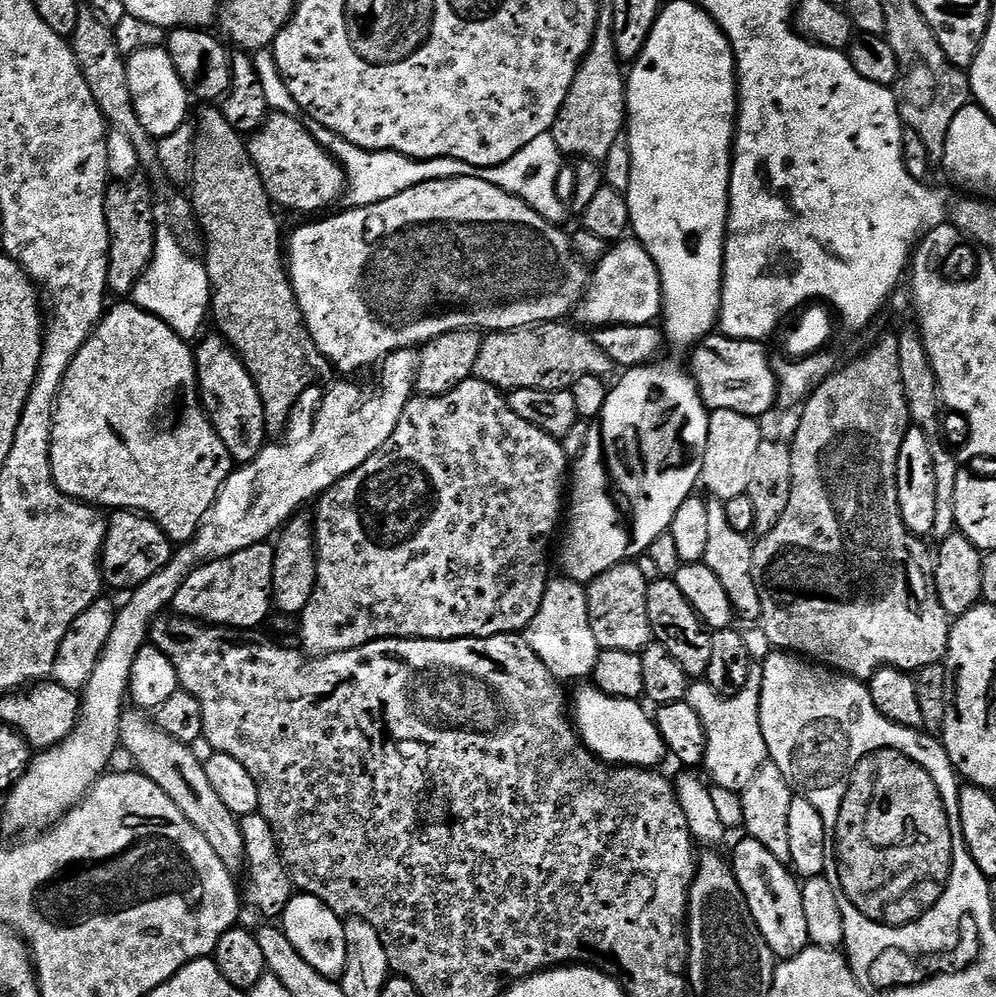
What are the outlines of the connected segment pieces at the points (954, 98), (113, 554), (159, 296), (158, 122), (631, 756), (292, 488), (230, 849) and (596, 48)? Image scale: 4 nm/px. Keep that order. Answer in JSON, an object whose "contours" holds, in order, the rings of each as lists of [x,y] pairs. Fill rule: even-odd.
{"contours":[[[[948,62],[943,63],[936,64],[933,68],[920,64],[909,72],[907,69],[903,84],[905,83],[904,88],[908,93],[899,101],[900,118],[904,121],[905,129],[909,133],[916,132],[921,136],[921,142],[928,151],[928,159],[936,166],[943,165],[946,134],[950,130],[950,122],[954,122],[954,114],[958,114],[958,110],[962,110],[970,103],[969,77],[965,73],[963,76],[960,73],[963,71],[959,67]]],[[[120,510],[113,516],[116,517],[107,521],[104,533],[102,580],[107,587],[109,584],[112,588],[135,590],[171,562],[174,544],[151,518],[131,510]]],[[[168,232],[157,241],[154,259],[137,281],[132,300],[137,307],[167,322],[176,335],[190,342],[201,335],[202,324],[210,312],[211,293],[207,267],[194,258],[188,260],[183,248]]],[[[163,47],[140,48],[126,60],[128,66],[128,85],[134,102],[134,110],[153,138],[169,136],[189,119],[188,100],[190,93],[179,77],[174,62]]],[[[595,686],[580,688],[576,692],[574,727],[584,747],[604,763],[652,770],[666,756],[666,749],[660,729],[653,717],[644,713],[643,707],[643,703],[634,700],[616,700]]],[[[409,349],[385,357],[380,366],[382,400],[352,384],[332,387],[319,409],[307,395],[299,397],[289,414],[284,433],[286,446],[265,445],[255,459],[228,476],[219,492],[224,500],[216,500],[224,504],[220,518],[234,520],[232,526],[240,528],[240,536],[244,536],[244,524],[248,524],[248,536],[257,544],[271,539],[302,504],[327,493],[389,440],[412,398],[418,365],[419,355]],[[310,413],[316,414],[312,417]]],[[[140,710],[125,711],[124,717],[120,719],[120,742],[123,751],[132,755],[132,760],[137,769],[143,775],[153,780],[161,790],[171,798],[186,814],[186,818],[197,830],[210,842],[214,854],[225,862],[232,860],[243,861],[244,835],[240,829],[240,820],[230,810],[226,810],[222,798],[214,794],[214,786],[210,786],[210,778],[206,778],[204,765],[198,762],[192,753],[191,747],[183,740],[175,740],[163,728],[152,724],[147,720],[145,713]]],[[[597,27],[596,37],[592,40],[590,50],[584,55],[580,69],[576,71],[574,82],[566,94],[566,102],[562,102],[562,110],[556,121],[552,123],[550,135],[558,146],[558,150],[565,157],[579,158],[581,160],[594,160],[602,162],[606,154],[610,154],[610,146],[625,131],[626,128],[626,76],[622,71],[622,61],[616,55],[616,40],[612,36],[611,27]]]]}

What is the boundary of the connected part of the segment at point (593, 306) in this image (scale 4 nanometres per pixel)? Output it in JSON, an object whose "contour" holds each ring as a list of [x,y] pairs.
{"contour":[[[625,238],[613,243],[595,268],[590,276],[588,291],[578,305],[581,325],[652,324],[655,316],[657,319],[661,315],[660,271],[650,254],[635,239]]]}

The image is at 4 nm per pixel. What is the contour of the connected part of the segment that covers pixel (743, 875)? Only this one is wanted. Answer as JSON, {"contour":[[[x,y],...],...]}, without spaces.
{"contour":[[[743,839],[737,842],[736,849],[730,855],[730,867],[744,895],[747,915],[763,947],[768,947],[774,955],[780,956],[776,958],[792,960],[810,944],[801,881],[793,875],[789,865],[774,858],[774,854],[770,854],[762,842]]]}

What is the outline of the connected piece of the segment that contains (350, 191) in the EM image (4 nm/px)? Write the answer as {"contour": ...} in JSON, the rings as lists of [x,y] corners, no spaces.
{"contour":[[[327,130],[321,131],[318,139],[332,159],[339,160],[346,181],[346,200],[349,200],[347,203],[353,208],[365,208],[386,198],[394,198],[402,194],[402,190],[412,189],[422,182],[450,180],[454,175],[454,161],[450,158],[411,160],[410,157],[397,152],[367,152],[365,148],[354,146],[348,140],[343,140],[341,136],[335,136]]]}

